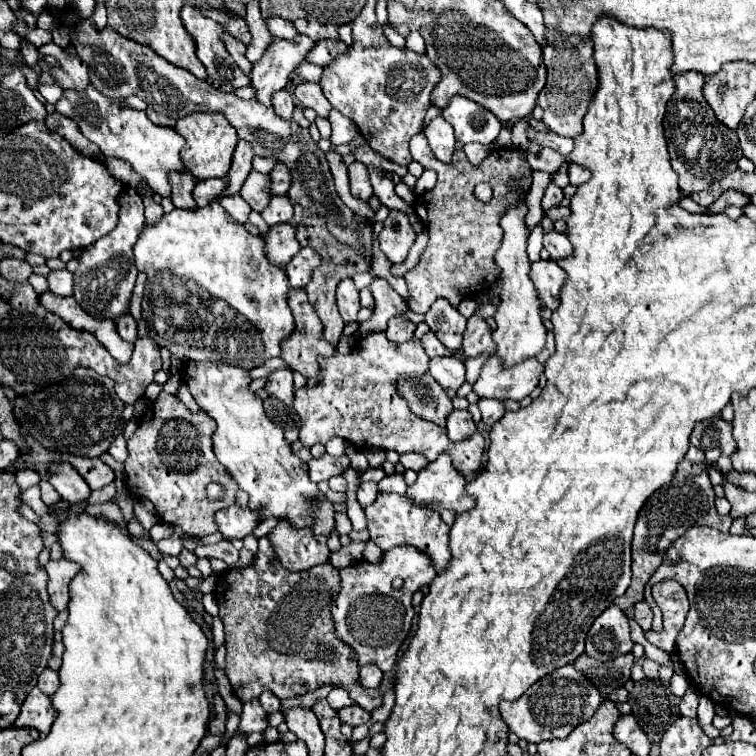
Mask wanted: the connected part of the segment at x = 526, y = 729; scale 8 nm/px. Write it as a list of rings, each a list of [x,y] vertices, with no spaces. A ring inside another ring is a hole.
[[[567,664],[543,676],[529,690],[525,690],[525,694],[515,702],[501,702],[499,712],[511,732],[515,732],[521,740],[539,744],[541,740],[567,738],[575,726],[591,718],[599,704],[601,704],[599,690],[581,672]]]

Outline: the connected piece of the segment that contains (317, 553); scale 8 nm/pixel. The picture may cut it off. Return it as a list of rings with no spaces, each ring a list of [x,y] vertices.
[[[279,522],[269,540],[275,548],[279,562],[291,572],[303,572],[317,564],[325,564],[329,558],[327,544],[319,542],[311,530],[291,530],[287,522]]]

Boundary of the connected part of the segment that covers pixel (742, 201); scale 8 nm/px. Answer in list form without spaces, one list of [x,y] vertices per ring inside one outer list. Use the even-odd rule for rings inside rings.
[[[727,190],[727,192],[721,194],[721,198],[719,198],[715,204],[709,206],[709,212],[717,214],[717,212],[721,212],[725,206],[745,206],[745,204],[749,204],[749,198],[747,198],[745,194],[739,194],[739,192],[735,192],[735,190]]]

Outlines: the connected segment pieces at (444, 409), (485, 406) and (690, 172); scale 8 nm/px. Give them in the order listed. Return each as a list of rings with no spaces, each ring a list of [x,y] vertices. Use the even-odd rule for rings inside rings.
[[[429,372],[419,380],[405,380],[405,382],[401,380],[397,388],[399,388],[399,394],[407,398],[411,410],[417,416],[431,420],[439,426],[445,426],[445,420],[453,410],[453,404],[447,392],[435,382],[435,378],[429,376]]]
[[[481,400],[479,402],[479,408],[481,408],[481,414],[483,414],[483,420],[491,426],[493,422],[497,422],[503,414],[505,414],[505,406],[501,400]]]
[[[685,72],[673,78],[675,92],[667,102],[667,112],[663,118],[665,138],[671,154],[673,170],[679,174],[679,186],[683,196],[691,196],[695,192],[705,190],[709,184],[725,178],[727,174],[737,170],[737,162],[743,158],[739,150],[739,140],[735,130],[729,130],[719,122],[707,106],[703,98],[703,80],[705,76],[699,72]]]

